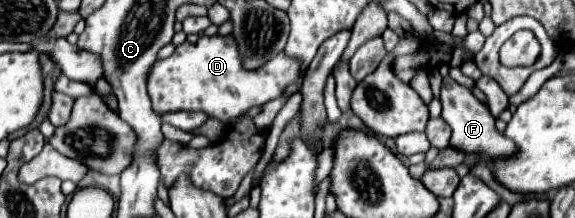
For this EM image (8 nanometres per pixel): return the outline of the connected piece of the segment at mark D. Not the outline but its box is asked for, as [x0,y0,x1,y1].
[146,37,300,123]

